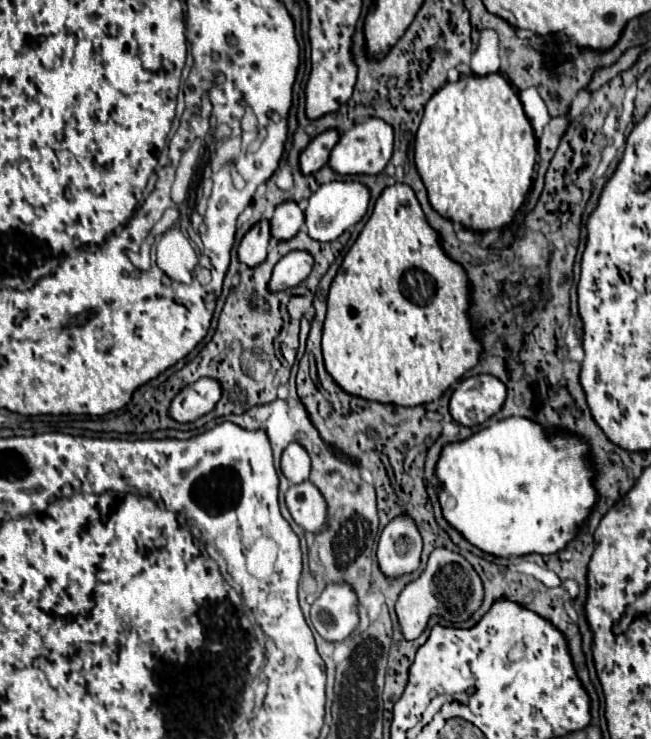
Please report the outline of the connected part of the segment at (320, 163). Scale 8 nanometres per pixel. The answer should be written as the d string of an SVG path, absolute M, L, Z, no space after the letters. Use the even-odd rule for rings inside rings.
M327 130L319 136L315 136L307 148L299 154L299 168L301 168L301 174L307 176L307 174L313 174L317 172L319 168L323 168L329 160L329 152L331 148L337 144L339 140L339 134L337 130Z

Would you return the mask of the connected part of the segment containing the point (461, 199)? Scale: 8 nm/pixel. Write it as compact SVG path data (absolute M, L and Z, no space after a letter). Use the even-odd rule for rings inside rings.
M491 74L485 78L467 76L459 78L455 84L447 82L427 102L415 136L415 164L427 188L429 204L443 218L481 234L509 228L531 188L535 162L537 140L533 128L523 112L519 94L501 74Z

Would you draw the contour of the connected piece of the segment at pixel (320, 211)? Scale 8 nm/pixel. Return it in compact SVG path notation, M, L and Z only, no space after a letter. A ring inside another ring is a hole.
M329 182L317 188L317 192L313 192L313 196L307 202L305 208L305 224L307 224L307 232L313 240L317 242L331 242L335 238L339 238L347 228L355 226L367 212L369 206L369 190L359 184L359 182ZM319 220L323 220L323 226L317 226Z

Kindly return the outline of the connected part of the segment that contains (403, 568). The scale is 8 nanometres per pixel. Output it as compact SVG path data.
M407 516L391 520L379 538L377 562L381 572L395 580L403 574L411 574L419 568L421 536L417 526Z

